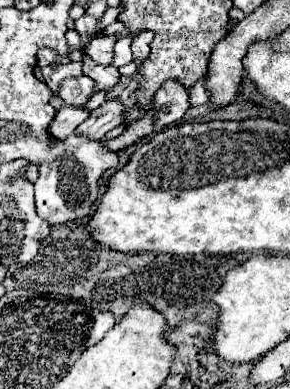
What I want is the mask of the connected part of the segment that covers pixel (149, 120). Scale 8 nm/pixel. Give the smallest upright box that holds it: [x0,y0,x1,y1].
[108,80,190,150]

